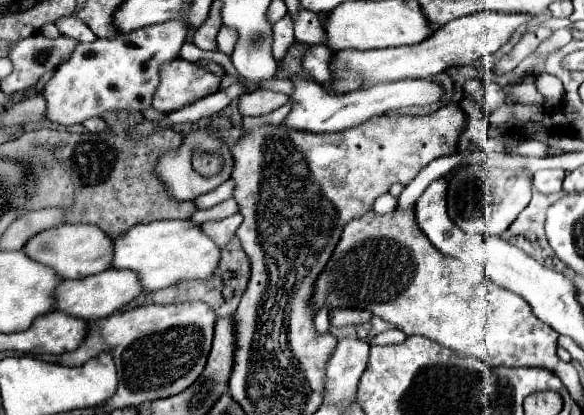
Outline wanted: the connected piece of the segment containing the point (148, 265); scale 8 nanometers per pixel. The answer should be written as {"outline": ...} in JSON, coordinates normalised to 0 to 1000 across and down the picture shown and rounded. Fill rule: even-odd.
{"outline":[[[325,528],[315,533],[260,533],[226,547],[219,566],[195,581],[192,648],[223,648],[240,663],[250,701],[284,696],[322,672],[360,672],[377,634],[377,595]]]}

